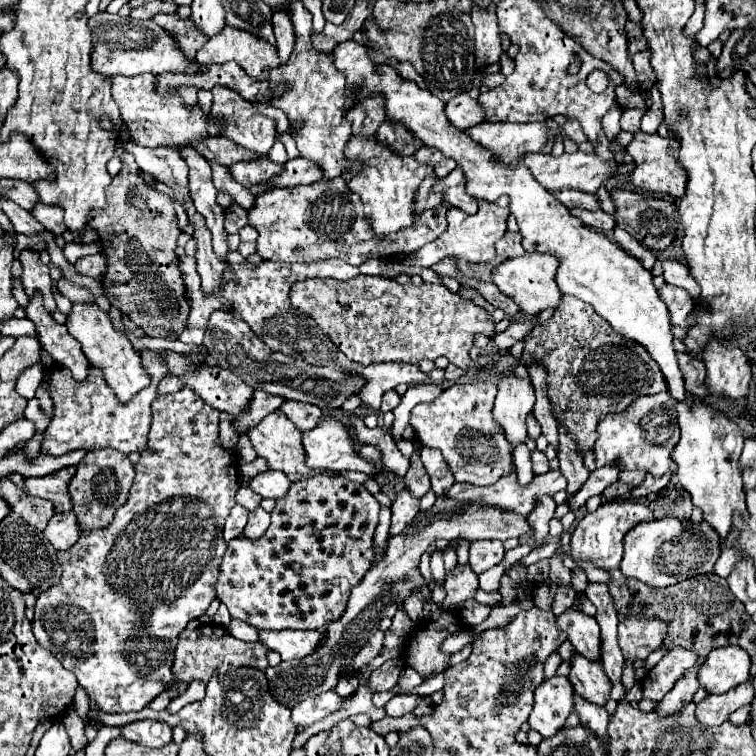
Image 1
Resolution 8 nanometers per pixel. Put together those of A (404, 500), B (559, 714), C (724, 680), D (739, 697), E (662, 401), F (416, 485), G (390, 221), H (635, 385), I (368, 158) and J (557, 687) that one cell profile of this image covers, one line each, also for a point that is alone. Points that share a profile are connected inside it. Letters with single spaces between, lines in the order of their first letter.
A
B J
C
D
E
F
G I
H

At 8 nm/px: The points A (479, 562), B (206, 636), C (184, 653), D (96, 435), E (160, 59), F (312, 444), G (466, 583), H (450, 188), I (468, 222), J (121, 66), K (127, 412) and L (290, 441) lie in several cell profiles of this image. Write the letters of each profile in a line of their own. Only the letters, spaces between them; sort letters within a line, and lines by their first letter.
A
B C
D K
E J
F
G
H
I
L

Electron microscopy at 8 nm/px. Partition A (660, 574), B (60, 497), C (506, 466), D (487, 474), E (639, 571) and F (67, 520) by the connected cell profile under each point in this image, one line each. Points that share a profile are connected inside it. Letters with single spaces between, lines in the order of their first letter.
A E
B
C D
F

